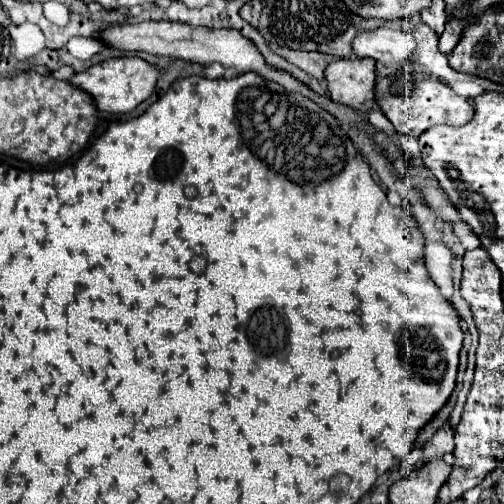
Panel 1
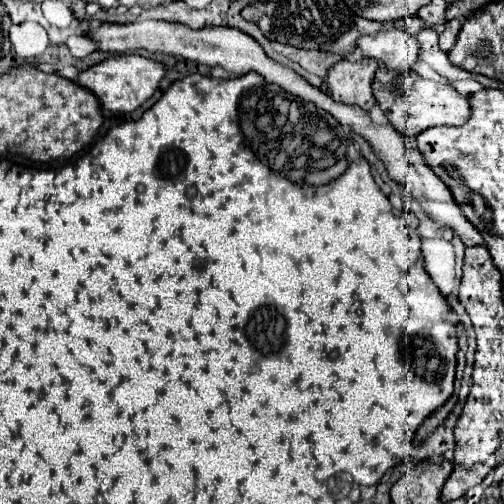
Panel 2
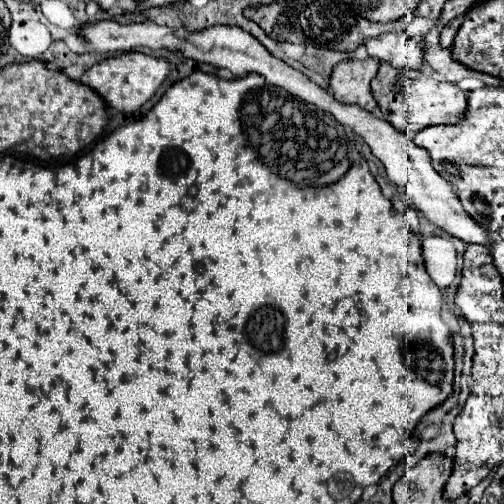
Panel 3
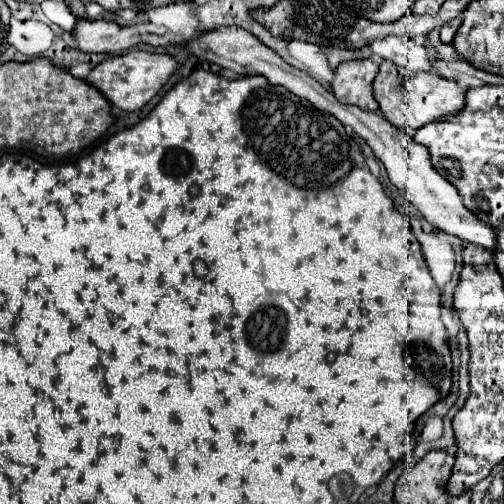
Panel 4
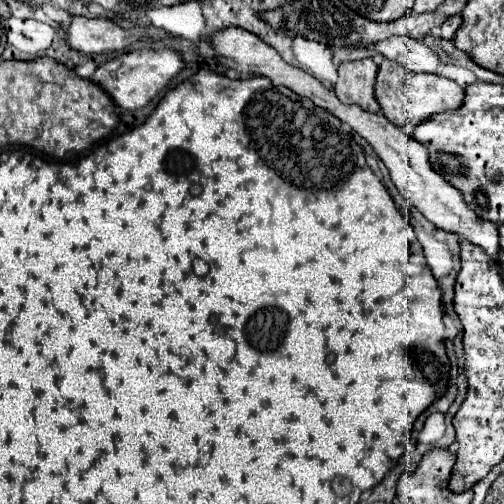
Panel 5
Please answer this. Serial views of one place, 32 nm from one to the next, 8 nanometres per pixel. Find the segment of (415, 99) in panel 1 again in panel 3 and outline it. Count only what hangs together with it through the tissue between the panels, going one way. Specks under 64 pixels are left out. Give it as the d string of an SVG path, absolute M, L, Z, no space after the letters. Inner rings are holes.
M382 62L378 68L376 78L372 80L372 92L374 98L384 112L386 120L396 126L398 130L406 132L410 138L416 136L416 132L434 126L434 124L458 124L468 108L466 94L456 88L454 84L448 82L438 82L432 78L426 78L422 74L412 74L412 72L400 72L392 68L390 64ZM398 84L408 84L408 86L398 86Z

